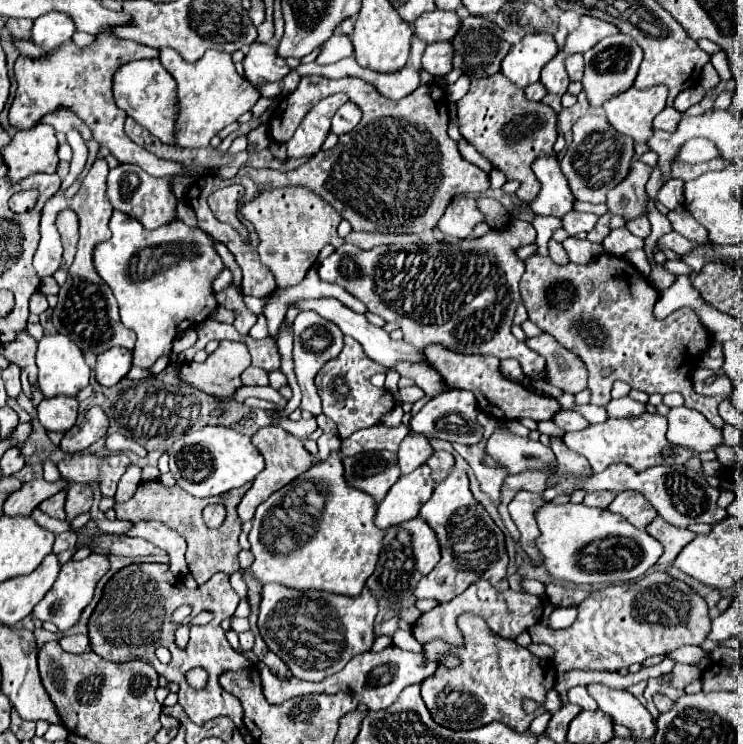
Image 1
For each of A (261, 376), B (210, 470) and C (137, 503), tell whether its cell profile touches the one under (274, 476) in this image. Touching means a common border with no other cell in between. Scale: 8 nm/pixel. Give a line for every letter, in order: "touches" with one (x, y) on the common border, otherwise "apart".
A: apart
B: touches (263, 458)
C: touches (239, 503)

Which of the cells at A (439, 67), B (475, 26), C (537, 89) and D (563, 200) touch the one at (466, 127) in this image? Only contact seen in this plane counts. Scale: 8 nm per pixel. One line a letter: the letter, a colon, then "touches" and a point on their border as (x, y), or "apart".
A: apart
B: touches (484, 77)
C: touches (528, 98)
D: touches (536, 176)

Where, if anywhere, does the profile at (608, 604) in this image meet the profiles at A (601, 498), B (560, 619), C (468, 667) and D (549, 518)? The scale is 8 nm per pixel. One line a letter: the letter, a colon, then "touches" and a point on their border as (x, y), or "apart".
A: apart
B: touches (566, 626)
C: touches (553, 666)
D: touches (643, 575)

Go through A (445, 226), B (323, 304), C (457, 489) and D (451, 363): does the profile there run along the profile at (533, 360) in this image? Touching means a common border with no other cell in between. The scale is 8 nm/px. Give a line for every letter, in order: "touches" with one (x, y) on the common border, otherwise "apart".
A: touches (459, 238)
B: touches (413, 346)
C: apart
D: touches (460, 353)

